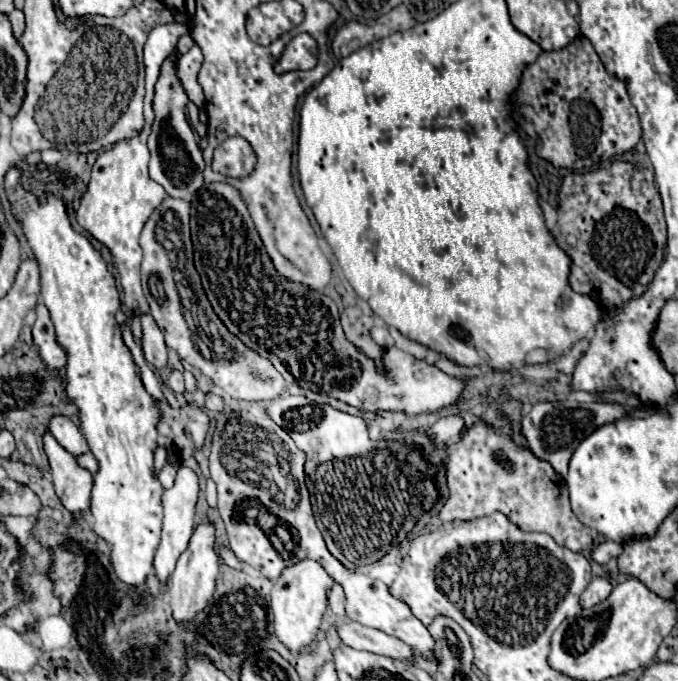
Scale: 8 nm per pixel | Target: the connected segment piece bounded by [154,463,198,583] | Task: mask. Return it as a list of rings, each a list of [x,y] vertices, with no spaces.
[[[180,463],[178,471],[176,471],[174,485],[162,493],[160,501],[164,507],[164,527],[162,527],[160,545],[154,555],[154,571],[156,571],[158,579],[162,583],[166,583],[170,573],[176,567],[176,559],[180,557],[184,547],[188,547],[188,539],[192,537],[192,531],[194,531],[194,505],[198,501],[198,475],[196,475],[196,471],[192,471],[190,467]]]

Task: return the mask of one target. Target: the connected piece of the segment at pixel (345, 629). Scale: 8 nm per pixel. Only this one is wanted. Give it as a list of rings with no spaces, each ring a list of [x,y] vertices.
[[[356,621],[338,625],[338,633],[342,643],[354,647],[354,649],[366,649],[378,655],[386,655],[392,659],[400,659],[406,663],[414,663],[414,651],[402,643],[400,639],[386,635],[382,631],[376,631],[372,627],[364,627]]]

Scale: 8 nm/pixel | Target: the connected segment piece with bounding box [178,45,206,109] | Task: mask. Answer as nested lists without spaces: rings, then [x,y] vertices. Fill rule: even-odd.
[[[192,47],[186,55],[182,55],[178,59],[178,77],[182,81],[182,87],[188,95],[188,99],[198,107],[202,109],[204,107],[204,93],[202,93],[202,87],[198,85],[196,81],[196,75],[198,75],[198,69],[202,65],[202,51],[200,47]]]

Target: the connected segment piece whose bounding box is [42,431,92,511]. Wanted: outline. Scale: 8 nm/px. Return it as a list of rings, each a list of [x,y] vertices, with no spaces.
[[[46,431],[42,435],[44,453],[48,455],[52,483],[56,487],[56,495],[68,507],[68,511],[88,511],[88,495],[92,491],[92,475],[82,469],[74,455],[70,455],[56,439]]]

